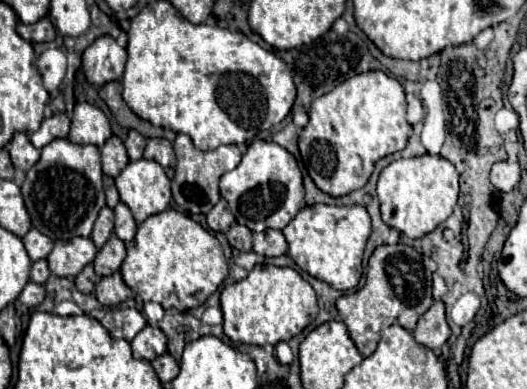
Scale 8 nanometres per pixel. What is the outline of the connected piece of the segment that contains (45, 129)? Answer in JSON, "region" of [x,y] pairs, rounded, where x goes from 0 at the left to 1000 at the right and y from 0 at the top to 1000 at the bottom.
{"region":[[[108,290],[108,296],[93,301],[93,306],[82,306],[74,337],[59,342],[55,357],[70,383],[78,383],[89,368],[97,368],[101,357],[123,357],[127,342],[131,342],[131,316],[135,311],[127,306],[123,290]]]}

